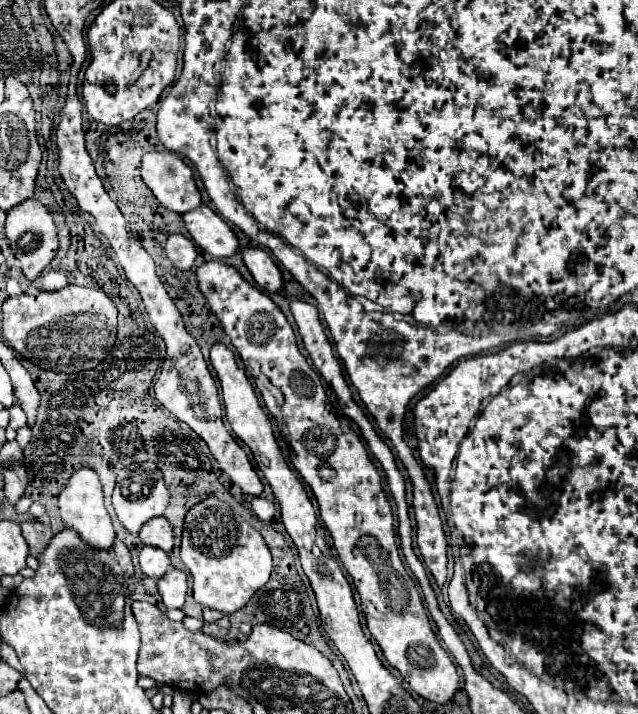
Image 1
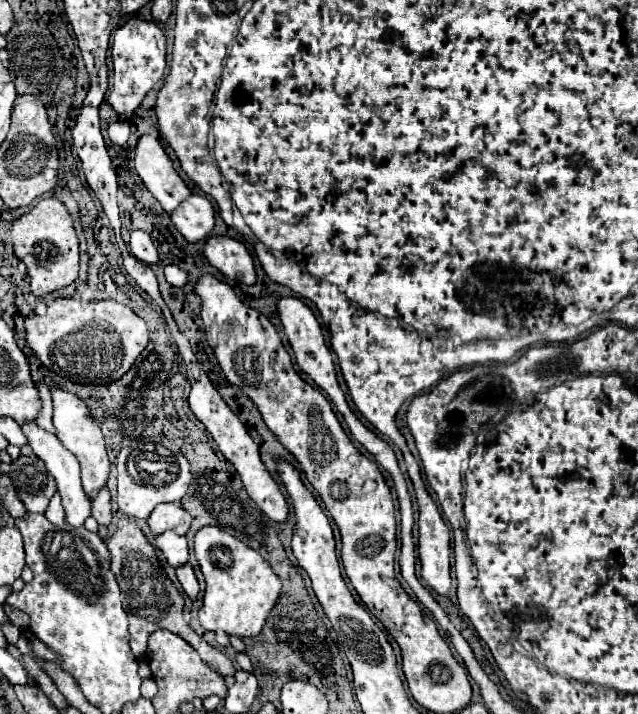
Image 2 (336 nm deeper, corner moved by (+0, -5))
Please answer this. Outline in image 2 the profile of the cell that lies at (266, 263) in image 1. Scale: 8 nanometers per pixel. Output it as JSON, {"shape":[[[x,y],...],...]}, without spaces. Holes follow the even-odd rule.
{"shape":[[[212,235],[212,237],[208,237],[208,241],[204,245],[204,255],[226,277],[236,279],[244,285],[256,283],[254,259],[248,253],[244,243],[240,243],[232,237],[214,237]]]}

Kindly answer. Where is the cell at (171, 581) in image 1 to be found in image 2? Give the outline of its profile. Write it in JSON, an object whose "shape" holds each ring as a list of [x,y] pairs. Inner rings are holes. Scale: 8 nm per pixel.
{"shape":[[[190,563],[178,567],[178,569],[176,569],[176,577],[178,577],[182,589],[186,591],[186,595],[188,595],[190,599],[196,599],[196,595],[198,595],[198,581],[196,581],[196,575],[194,575]]]}

